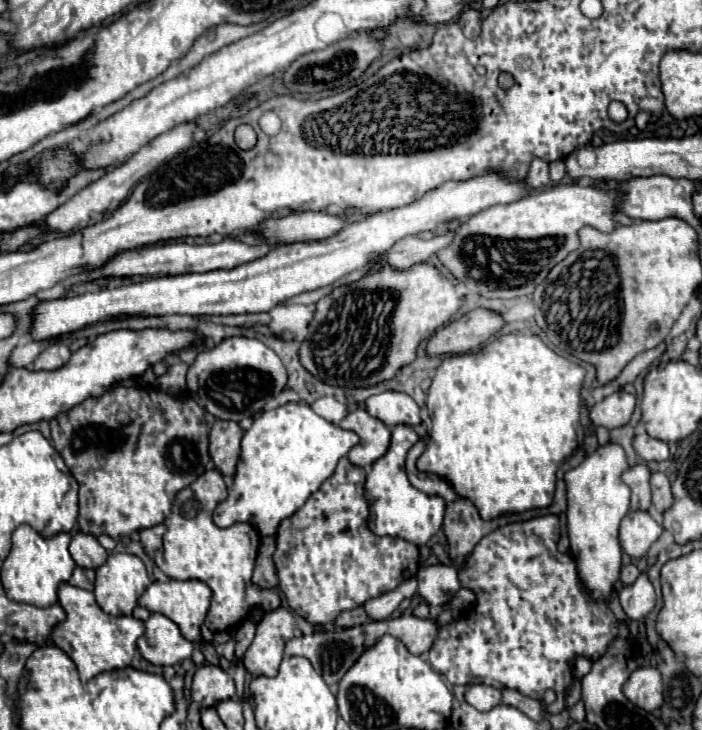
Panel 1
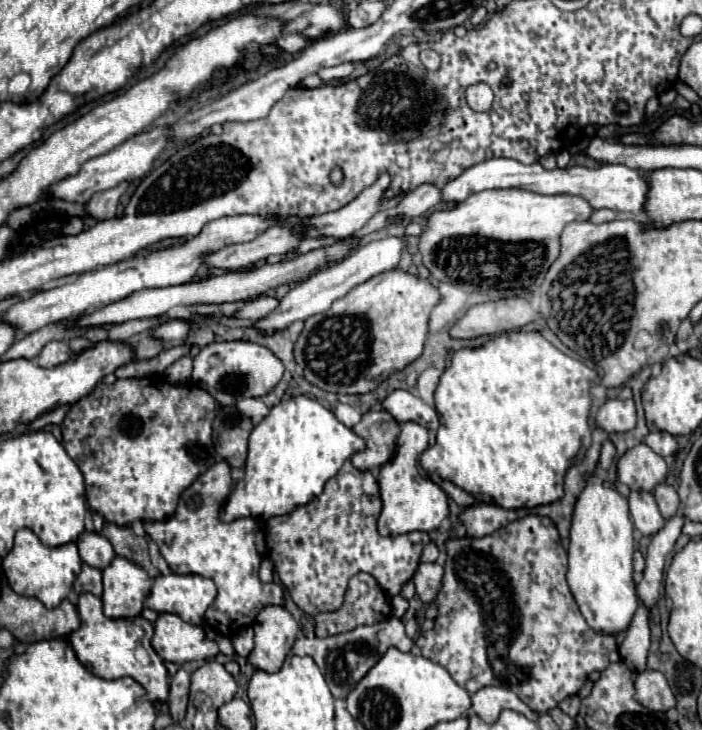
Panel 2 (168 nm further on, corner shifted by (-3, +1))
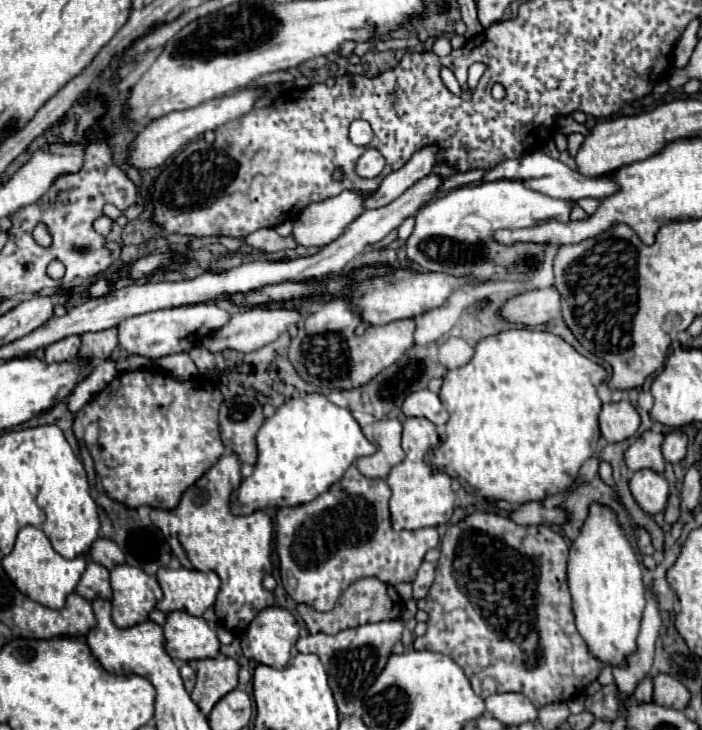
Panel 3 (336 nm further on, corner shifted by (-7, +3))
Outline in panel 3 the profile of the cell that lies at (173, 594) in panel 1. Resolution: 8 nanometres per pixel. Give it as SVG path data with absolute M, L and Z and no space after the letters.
M161 567L157 581L163 589L163 599L157 603L157 609L163 613L179 609L201 617L215 603L219 591L219 577L213 571Z

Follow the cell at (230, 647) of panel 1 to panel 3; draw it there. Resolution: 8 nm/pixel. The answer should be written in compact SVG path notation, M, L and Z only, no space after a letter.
M173 611L167 615L163 627L167 639L167 653L179 661L193 661L219 655L219 639L203 617L193 617L185 611Z

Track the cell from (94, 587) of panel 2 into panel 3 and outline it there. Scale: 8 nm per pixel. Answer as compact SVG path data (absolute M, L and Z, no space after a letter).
M87 557L87 569L75 589L81 597L85 597L87 601L95 601L95 599L111 599L111 583L109 583L109 571L91 561Z

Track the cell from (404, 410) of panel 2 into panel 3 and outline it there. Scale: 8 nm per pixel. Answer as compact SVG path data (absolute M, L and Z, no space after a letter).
M421 389L411 393L405 401L403 401L403 413L407 417L425 417L429 421L433 421L435 425L445 425L449 419L447 409L441 405L437 393L429 391L429 389Z

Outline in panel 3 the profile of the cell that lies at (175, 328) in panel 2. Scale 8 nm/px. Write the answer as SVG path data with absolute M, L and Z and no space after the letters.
M205 303L135 315L119 323L119 345L125 347L129 355L141 355L149 359L181 353L181 351L187 351L189 345L199 345L197 341L207 337L207 333L221 329L229 321L229 317L231 315L219 309L217 305L205 305Z

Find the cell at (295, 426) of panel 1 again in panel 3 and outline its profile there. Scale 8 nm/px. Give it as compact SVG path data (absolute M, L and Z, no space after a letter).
M309 393L305 397L293 397L285 401L273 417L265 419L265 423L257 431L257 449L259 457L255 463L255 471L251 477L243 479L241 487L237 489L237 509L233 509L235 515L251 515L253 511L267 507L293 507L309 503L325 493L335 481L339 481L355 459L375 453L375 445L369 443L369 439L363 435L351 411L345 407L337 407L321 393Z

